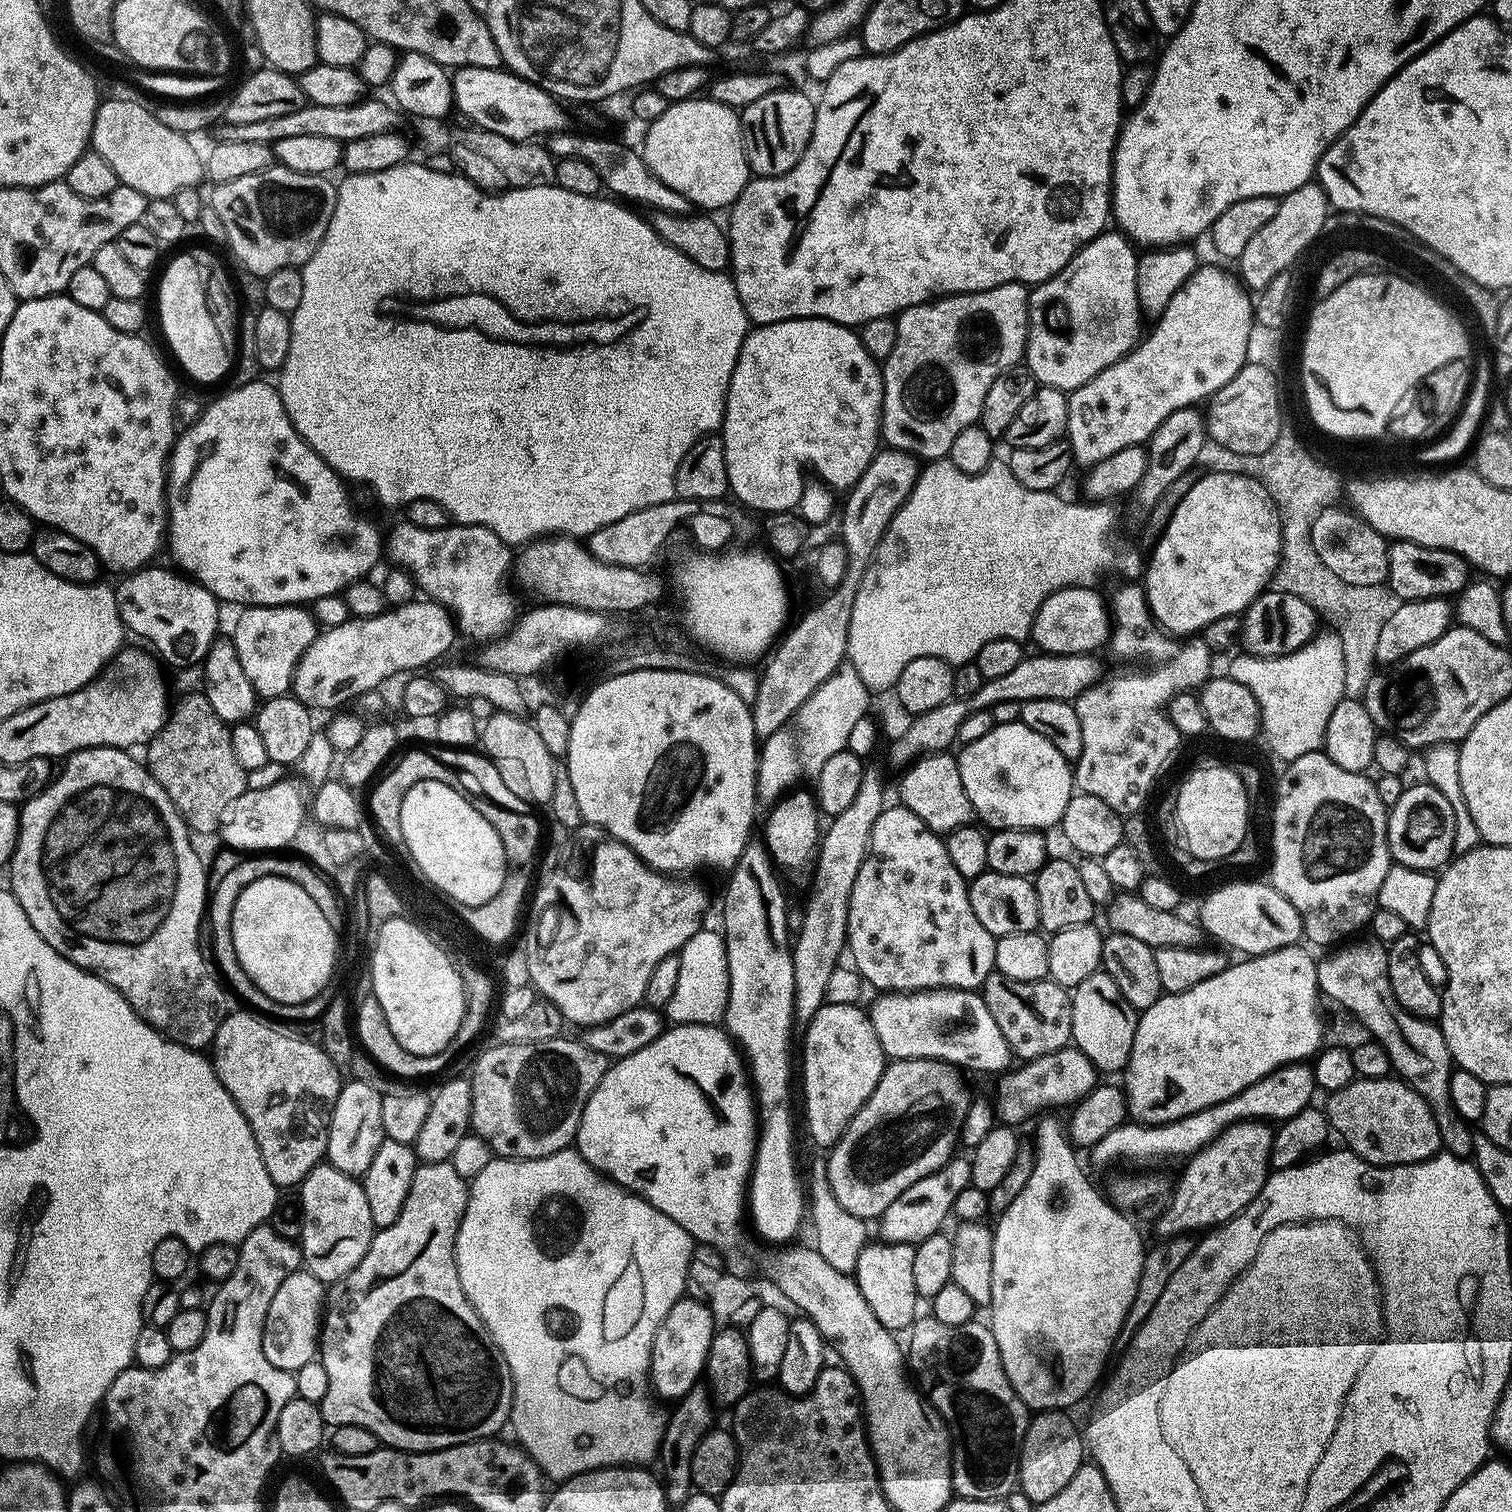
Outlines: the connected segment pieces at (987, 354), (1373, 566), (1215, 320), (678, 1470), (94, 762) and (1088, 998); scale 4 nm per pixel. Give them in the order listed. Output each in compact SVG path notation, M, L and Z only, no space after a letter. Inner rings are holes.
M1003 284L981 292L965 292L955 296L945 296L929 300L927 304L919 304L899 313L895 317L896 333L894 333L894 350L890 358L883 361L882 375L884 378L884 410L882 413L882 440L887 447L909 452L910 455L924 462L943 460L948 455L950 446L954 446L954 438L966 426L977 423L982 410L982 402L986 402L986 394L990 386L994 386L994 378L998 378L1008 368L1017 367L1025 359L1028 346L1028 294L1029 289L1023 284Z
M1335 506L1330 512L1324 513L1317 520L1313 528L1314 547L1318 550L1318 557L1330 568L1331 573L1336 574L1342 581L1350 586L1378 586L1388 579L1388 545L1389 541L1379 536L1367 522L1347 507Z
M1197 267L1194 275L1180 287L1178 294L1170 298L1170 306L1166 306L1164 313L1155 321L1156 329L1149 336L1147 333L1121 360L1106 366L1102 374L1067 393L1066 443L1072 448L1073 461L1079 467L1081 464L1081 469L1092 468L1102 462L1102 458L1110 458L1110 454L1126 450L1126 446L1143 445L1151 440L1158 426L1162 426L1162 422L1170 418L1174 410L1207 401L1248 363L1247 343L1254 323L1254 300L1249 289L1233 273L1232 276L1220 268Z
M697 1386L691 1388L673 1408L676 1409L673 1412L669 1411L666 1416L664 1433L660 1439L658 1465L660 1464L659 1475L662 1477L665 1498L668 1499L669 1505L679 1506L684 1504L686 1498L694 1491L692 1482L694 1450L698 1450L698 1442L702 1442L704 1435L713 1431L714 1400L707 1387Z
M87 748L73 752L63 761L64 769L61 772L59 769L37 796L31 796L29 800L23 801L20 808L20 833L10 861L10 869L12 868L10 892L19 908L23 910L24 916L30 918L32 931L39 934L40 939L46 941L48 947L56 951L57 956L65 956L79 968L93 972L95 976L102 978L102 982L118 990L118 994L126 998L128 1005L163 1036L187 1048L204 1050L215 1040L218 1026L227 1018L230 1011L229 993L225 985L218 979L210 964L208 969L208 964L200 953L200 919L203 921L206 916L210 876L206 871L205 862L203 864L200 861L200 856L192 845L193 833L180 817L174 802L170 802L166 790L158 786L158 782L149 774L147 767L141 761L139 764L132 756L135 755L131 751L122 748Z
M1103 970L1090 974L1090 978L1082 978L1078 986L1071 989L1072 1004L1072 1037L1071 1043L1082 1050L1086 1058L1096 1068L1097 1073L1123 1073L1128 1067L1130 1050L1134 1046L1134 1034L1138 1019L1137 1009L1122 998L1122 990L1114 983L1114 978Z

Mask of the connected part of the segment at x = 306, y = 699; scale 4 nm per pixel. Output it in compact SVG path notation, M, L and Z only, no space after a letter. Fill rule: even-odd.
M427 598L395 605L373 617L349 617L341 626L323 629L316 636L295 668L291 693L310 710L337 711L364 693L379 689L383 680L398 672L416 674L427 669L427 664L443 661L456 636L452 613Z

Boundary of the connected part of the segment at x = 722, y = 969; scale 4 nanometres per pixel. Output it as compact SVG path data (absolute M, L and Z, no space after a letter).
M708 926L701 927L694 938L680 948L678 955L678 986L666 1009L667 1019L673 1025L719 1025L724 1019L730 998L730 970L726 962L723 935L719 931L711 932Z

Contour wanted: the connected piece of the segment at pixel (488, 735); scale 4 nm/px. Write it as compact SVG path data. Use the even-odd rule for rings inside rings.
M493 711L491 718L483 721L478 744L483 755L494 762L498 774L502 774L502 782L506 782L506 787L515 796L522 798L525 806L551 805L554 798L555 764L558 760L550 754L550 750L546 750L531 719L510 712Z

